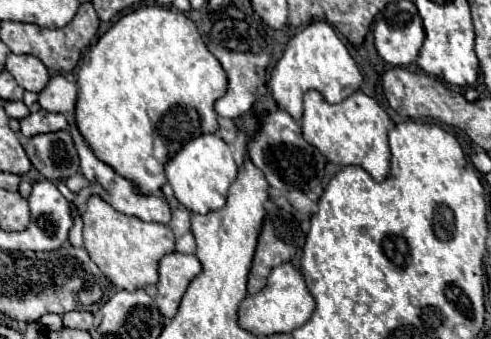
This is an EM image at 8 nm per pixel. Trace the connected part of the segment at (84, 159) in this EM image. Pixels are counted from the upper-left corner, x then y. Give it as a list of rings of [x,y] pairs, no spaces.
[[[70,112],[66,114],[66,118],[68,118],[68,124],[70,124],[68,130],[70,130],[72,138],[74,138],[74,146],[76,146],[78,156],[80,156],[80,172],[82,172],[82,176],[88,180],[88,186],[82,188],[82,190],[76,194],[74,206],[76,206],[78,210],[82,210],[92,196],[100,196],[100,198],[106,200],[114,210],[118,210],[118,212],[122,212],[122,214],[126,214],[126,216],[134,216],[134,218],[140,218],[140,220],[144,220],[144,222],[168,224],[168,222],[170,222],[170,206],[168,206],[160,196],[140,196],[140,194],[134,190],[134,184],[132,184],[130,180],[126,180],[126,178],[122,178],[120,174],[116,174],[108,164],[100,162],[100,160],[92,154],[92,150],[90,150],[90,148],[86,146],[86,142],[82,140],[82,136],[80,136],[76,124],[74,124],[74,116],[72,116]]]

